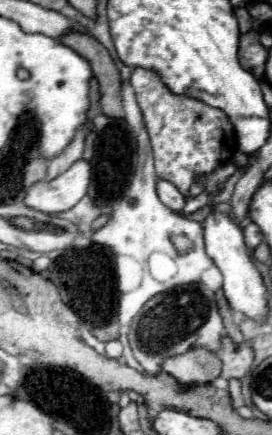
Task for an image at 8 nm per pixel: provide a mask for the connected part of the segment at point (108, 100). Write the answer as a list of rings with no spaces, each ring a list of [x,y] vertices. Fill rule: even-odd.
[[[70,30],[68,34],[60,36],[60,42],[70,46],[84,60],[88,60],[92,74],[98,80],[102,112],[110,118],[122,118],[120,76],[118,76],[118,68],[112,62],[108,50],[88,32],[80,32],[80,30]]]

